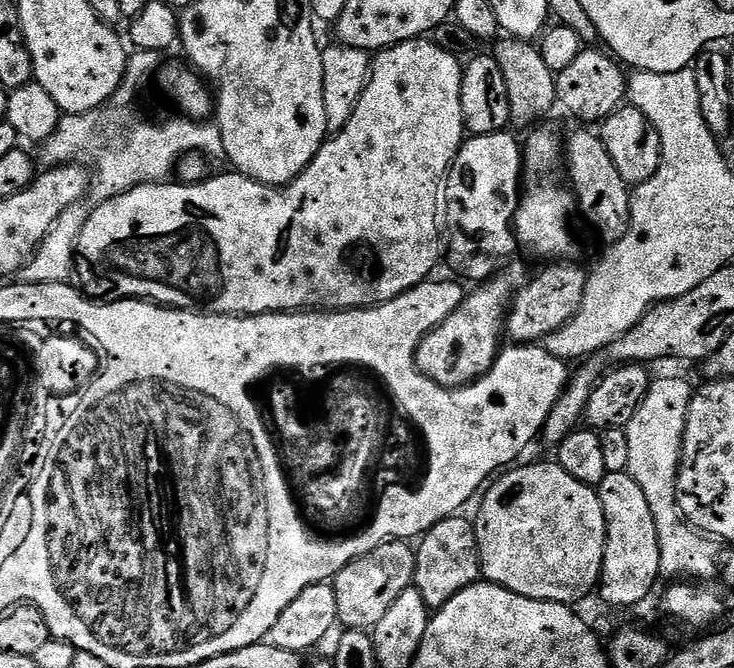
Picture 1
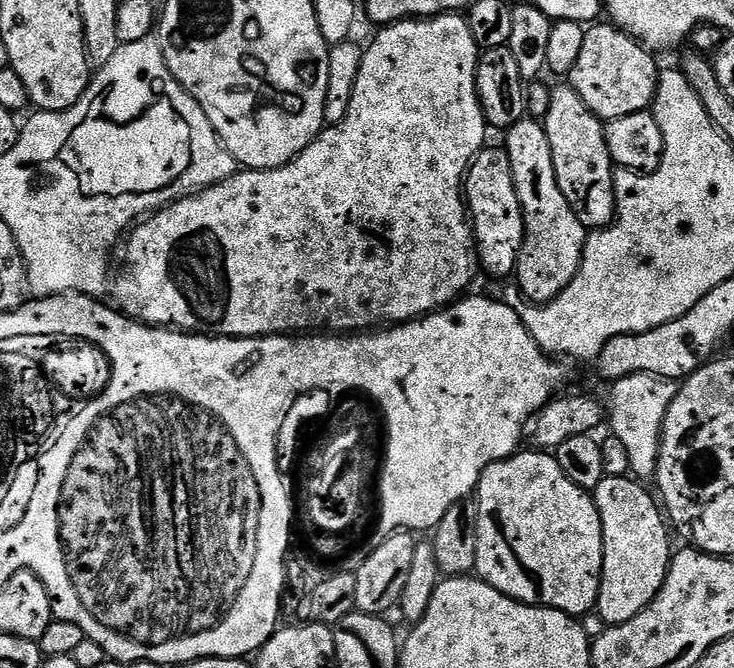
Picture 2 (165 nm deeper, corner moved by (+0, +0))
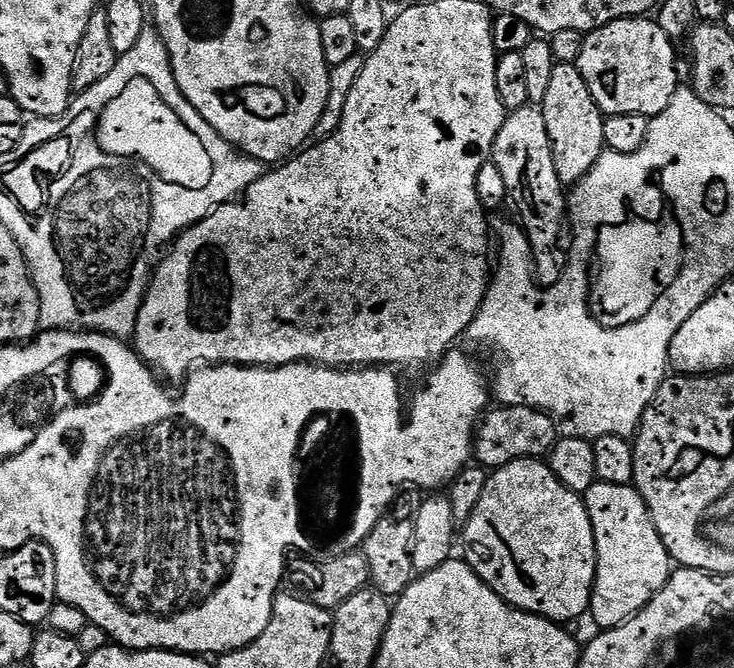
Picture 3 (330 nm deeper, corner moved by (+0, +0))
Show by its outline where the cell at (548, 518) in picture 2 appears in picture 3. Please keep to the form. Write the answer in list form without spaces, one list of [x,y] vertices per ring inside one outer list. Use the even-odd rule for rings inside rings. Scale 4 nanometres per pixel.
[[[543,459],[515,460],[506,466],[495,469],[486,482],[486,490],[482,490],[482,498],[478,498],[478,506],[474,506],[474,514],[470,514],[468,523],[462,528],[463,559],[475,572],[513,608],[521,608],[523,612],[533,612],[536,616],[544,616],[557,622],[576,622],[591,609],[592,587],[596,581],[596,543],[594,530],[590,526],[590,514],[586,510],[581,493],[571,492],[559,478],[548,468]]]

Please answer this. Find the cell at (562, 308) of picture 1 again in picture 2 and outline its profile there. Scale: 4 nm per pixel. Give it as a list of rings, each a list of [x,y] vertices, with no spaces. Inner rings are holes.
[[[536,118],[519,120],[513,128],[507,129],[506,136],[508,136],[506,151],[514,174],[514,186],[518,190],[520,209],[524,211],[524,245],[516,263],[514,280],[520,283],[520,288],[528,299],[525,301],[543,306],[562,295],[573,282],[575,275],[580,272],[584,244],[588,240],[589,233],[582,226],[582,222],[578,222],[574,210],[570,210],[570,202],[566,202],[566,194],[558,190],[558,178],[554,178],[554,158],[550,154],[550,138],[546,138],[543,123]]]

